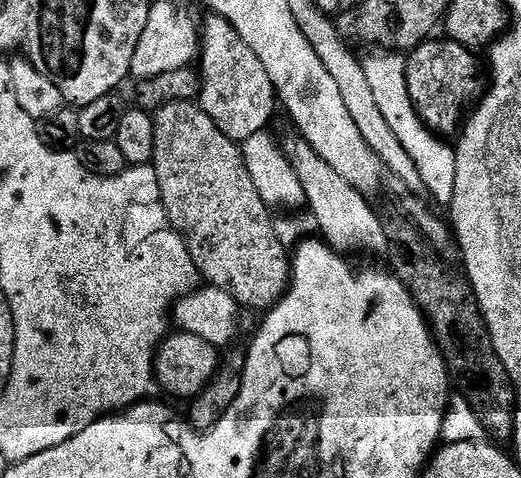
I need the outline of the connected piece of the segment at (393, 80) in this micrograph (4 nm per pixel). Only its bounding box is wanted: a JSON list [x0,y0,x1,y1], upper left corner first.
[364,52,455,208]

